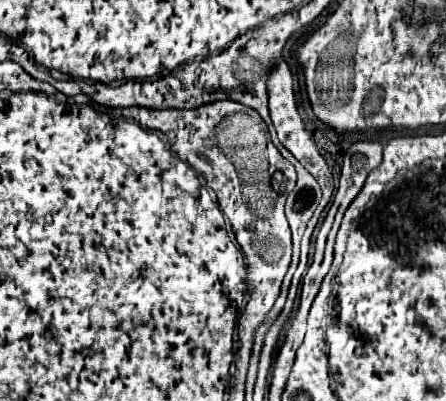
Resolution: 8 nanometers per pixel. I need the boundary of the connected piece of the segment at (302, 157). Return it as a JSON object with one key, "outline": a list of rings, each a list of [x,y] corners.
{"outline":[[[278,60],[278,64],[274,64],[274,72],[270,72],[270,80],[268,80],[268,96],[270,96],[270,116],[274,122],[274,128],[278,132],[280,142],[294,154],[294,158],[298,158],[298,162],[318,180],[320,188],[322,188],[322,200],[318,206],[318,212],[324,210],[324,206],[330,202],[332,190],[334,190],[334,182],[332,182],[332,172],[326,164],[326,160],[320,156],[318,146],[314,142],[312,132],[306,130],[298,106],[296,106],[296,98],[294,98],[294,90],[292,90],[292,72],[288,68],[288,64],[284,60]]]}

